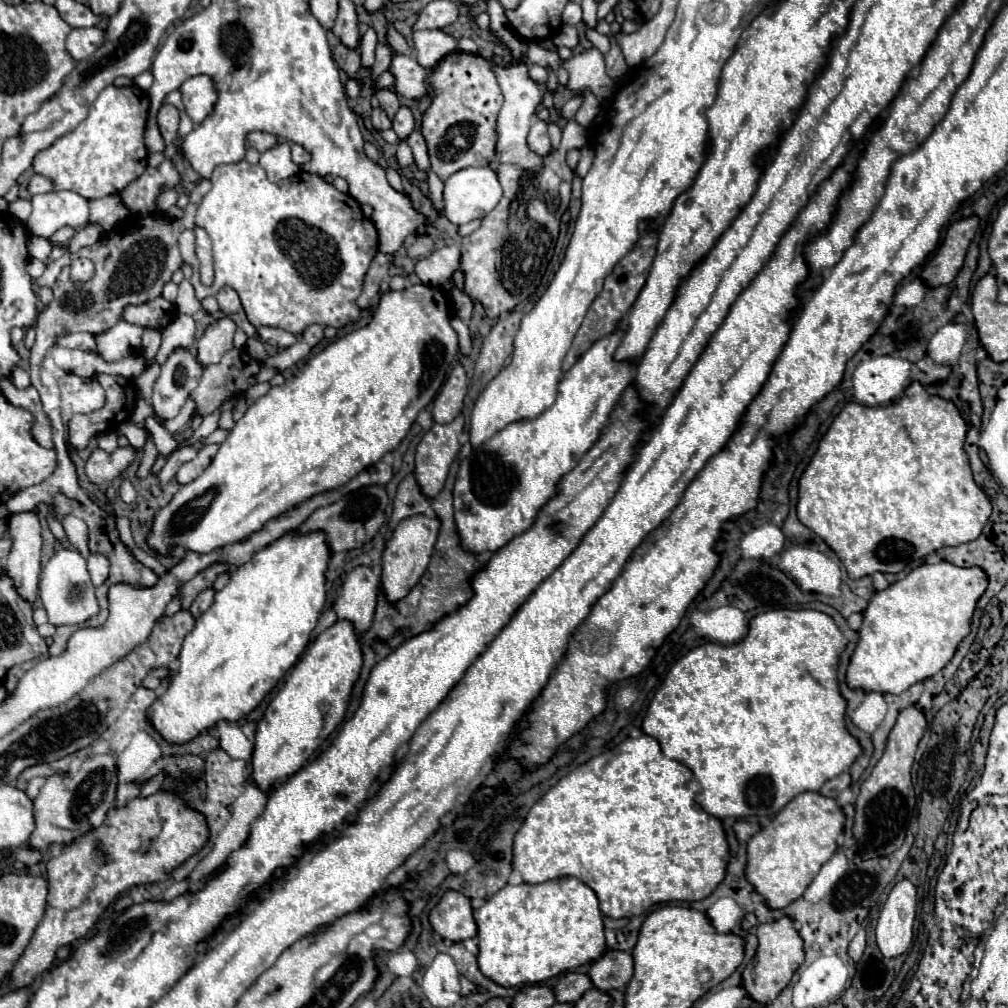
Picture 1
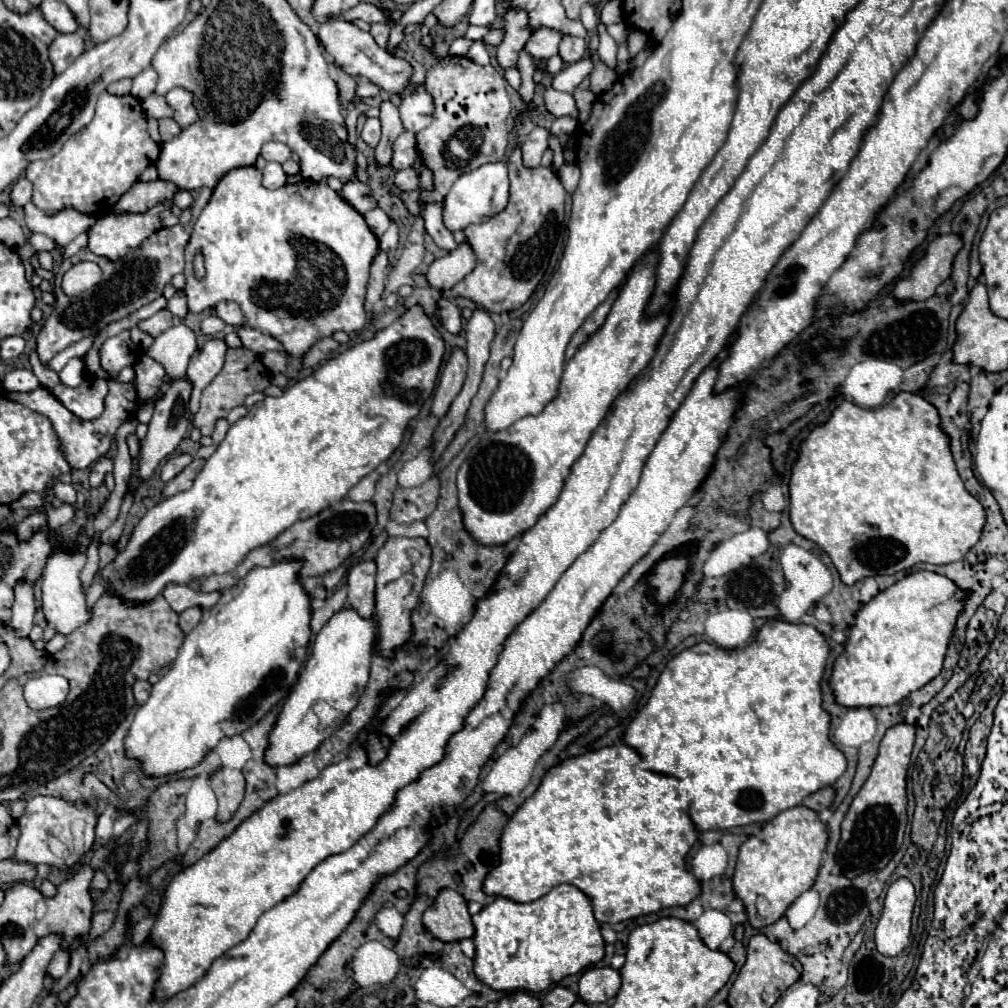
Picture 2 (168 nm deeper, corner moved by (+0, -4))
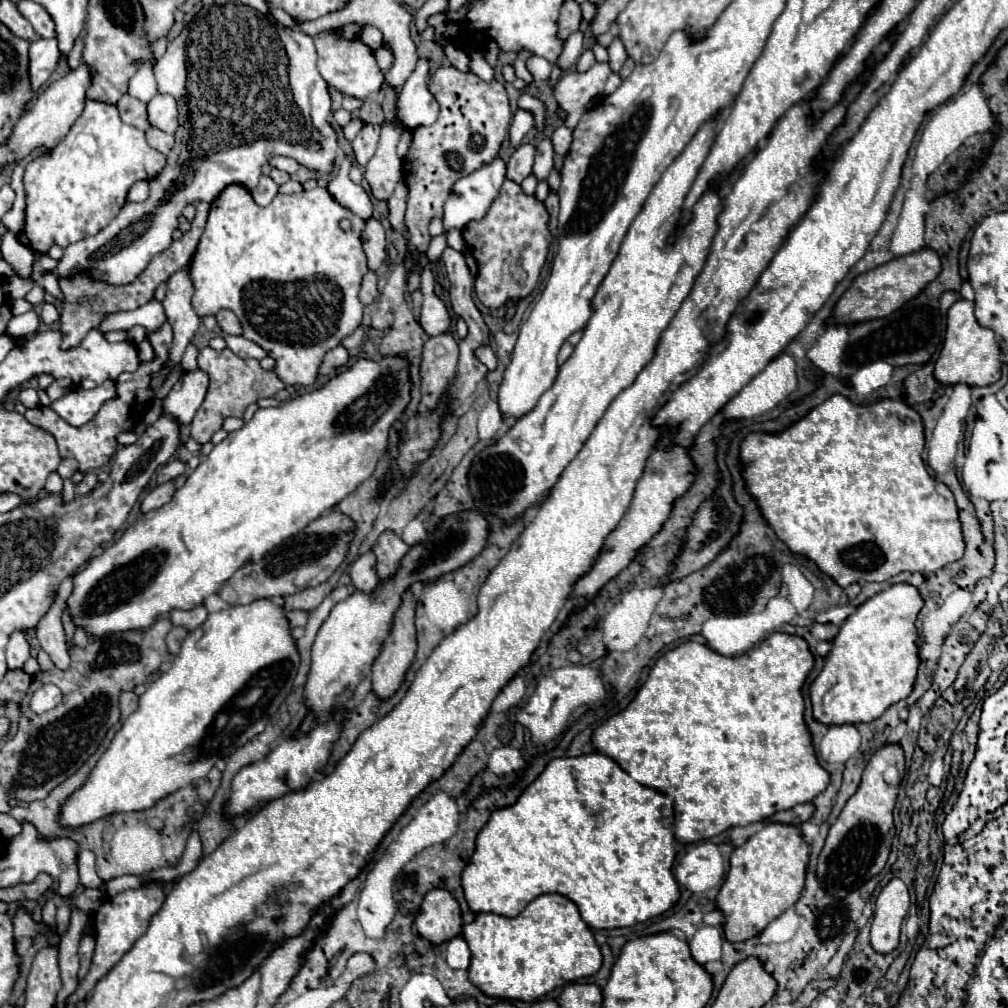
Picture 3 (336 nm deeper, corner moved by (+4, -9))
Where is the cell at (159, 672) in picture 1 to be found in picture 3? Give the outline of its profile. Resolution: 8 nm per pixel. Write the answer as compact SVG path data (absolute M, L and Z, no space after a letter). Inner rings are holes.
M129 691L129 693L121 693L121 697L119 697L119 711L121 711L121 719L125 719L125 717L129 717L135 709L137 709L137 695L133 693L133 691Z

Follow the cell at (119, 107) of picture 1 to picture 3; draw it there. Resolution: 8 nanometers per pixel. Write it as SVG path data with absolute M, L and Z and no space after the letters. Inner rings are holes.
M87 101L83 113L45 157L25 167L27 209L19 241L35 253L47 253L53 245L67 247L99 233L121 211L133 183L153 179L165 167L165 155L151 149L145 133L119 119L117 107Z

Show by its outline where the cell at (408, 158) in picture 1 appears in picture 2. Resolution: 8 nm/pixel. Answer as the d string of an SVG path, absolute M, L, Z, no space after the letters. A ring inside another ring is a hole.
M413 168L397 170L397 172L395 172L395 184L397 184L401 190L413 190L413 188L417 188L417 184L419 184L417 172L415 172Z

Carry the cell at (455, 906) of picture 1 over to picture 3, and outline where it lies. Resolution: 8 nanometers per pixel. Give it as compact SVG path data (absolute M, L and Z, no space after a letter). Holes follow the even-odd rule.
M431 889L415 915L415 927L431 943L449 941L463 931L461 911L455 897L445 889Z

